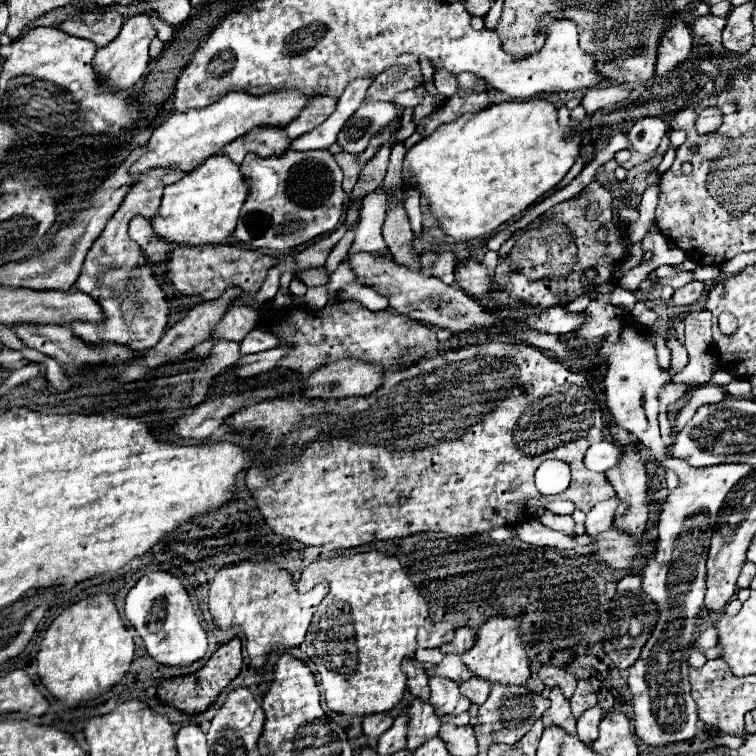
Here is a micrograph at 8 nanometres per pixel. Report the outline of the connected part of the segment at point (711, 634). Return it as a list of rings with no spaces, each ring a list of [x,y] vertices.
[[[715,624],[709,626],[709,628],[695,640],[695,646],[701,648],[701,650],[707,650],[707,648],[711,648],[711,646],[715,646],[715,644],[717,644],[717,628],[715,628]]]

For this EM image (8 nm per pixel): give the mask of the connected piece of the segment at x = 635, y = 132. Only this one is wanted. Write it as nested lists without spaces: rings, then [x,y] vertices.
[[[647,116],[647,118],[639,118],[635,120],[635,124],[631,126],[627,138],[631,142],[631,146],[641,152],[641,154],[653,154],[663,138],[667,130],[667,124],[663,122],[663,118],[659,116]]]

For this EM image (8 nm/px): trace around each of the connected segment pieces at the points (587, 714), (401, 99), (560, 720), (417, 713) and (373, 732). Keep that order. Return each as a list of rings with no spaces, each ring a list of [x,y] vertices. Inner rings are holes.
[[[597,704],[597,706],[589,708],[589,710],[585,710],[583,716],[577,720],[577,734],[581,736],[581,740],[583,740],[585,744],[591,744],[591,742],[595,740],[601,718],[603,718],[603,710],[601,710],[601,706]]]
[[[421,84],[421,86],[417,86],[417,88],[411,88],[411,90],[405,90],[405,92],[401,92],[401,94],[397,94],[395,98],[393,98],[393,102],[397,102],[401,108],[415,108],[415,106],[419,106],[419,102],[423,100],[423,96],[425,96],[425,86]]]
[[[551,688],[549,700],[551,700],[551,706],[549,706],[549,710],[541,716],[541,722],[543,722],[543,724],[559,724],[561,728],[565,728],[565,732],[575,734],[575,718],[573,718],[573,714],[571,714],[569,700],[561,694],[559,688]]]
[[[413,698],[409,712],[411,712],[411,720],[407,730],[407,748],[413,750],[419,744],[423,744],[423,740],[437,736],[441,718],[435,714],[435,706],[423,698]]]
[[[367,714],[363,716],[363,732],[371,738],[379,738],[391,726],[389,714]]]

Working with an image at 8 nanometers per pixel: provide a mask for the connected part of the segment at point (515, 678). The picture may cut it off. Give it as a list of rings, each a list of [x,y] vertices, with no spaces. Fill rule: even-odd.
[[[493,616],[485,620],[477,632],[477,640],[473,648],[467,650],[461,658],[475,676],[481,676],[489,682],[525,684],[531,674],[527,646],[523,644],[523,638],[519,632],[519,618],[511,618],[511,616]]]

